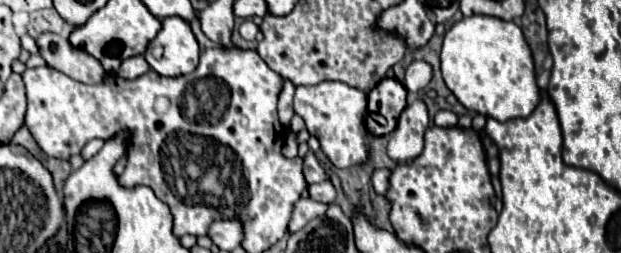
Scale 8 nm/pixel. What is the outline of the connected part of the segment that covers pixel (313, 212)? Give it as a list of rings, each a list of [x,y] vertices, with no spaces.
[[[300,198],[296,204],[294,204],[294,214],[290,218],[290,226],[288,230],[290,232],[298,232],[302,230],[310,220],[318,218],[318,216],[324,216],[326,214],[326,204],[322,202],[316,202],[312,198]]]

